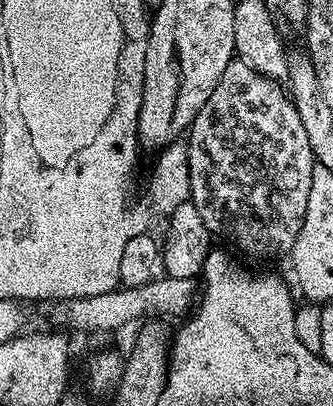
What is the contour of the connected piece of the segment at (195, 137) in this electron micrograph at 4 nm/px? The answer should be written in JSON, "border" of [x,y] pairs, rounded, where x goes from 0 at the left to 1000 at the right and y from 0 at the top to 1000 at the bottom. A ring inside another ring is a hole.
{"border":[[[706,143],[691,150],[685,172],[661,192],[649,222],[613,251],[613,271],[589,281],[583,298],[565,318],[565,352],[559,377],[565,379],[565,419],[571,421],[571,490],[583,495],[589,517],[601,517],[601,537],[613,537],[613,557],[646,584],[682,581],[709,608],[751,631],[850,631],[877,616],[889,586],[901,576],[901,557],[913,557],[913,527],[925,517],[925,478],[937,468],[937,429],[949,411],[943,372],[925,350],[925,328],[913,320],[913,300],[901,296],[892,261],[865,234],[862,219],[832,197],[808,197],[793,182],[781,182],[751,158]]]}

